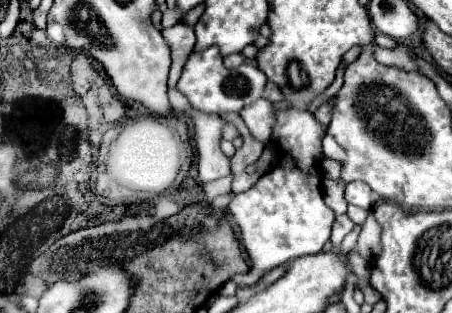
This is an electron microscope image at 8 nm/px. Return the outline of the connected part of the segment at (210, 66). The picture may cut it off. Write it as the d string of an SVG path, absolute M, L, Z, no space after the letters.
M208 47L204 51L192 51L182 77L178 81L178 89L188 97L190 105L204 113L222 113L222 111L240 111L252 101L262 97L266 85L266 75L254 65L240 65L236 69L226 69L222 63L222 55L218 47Z

